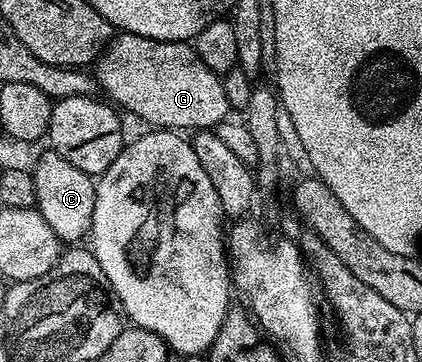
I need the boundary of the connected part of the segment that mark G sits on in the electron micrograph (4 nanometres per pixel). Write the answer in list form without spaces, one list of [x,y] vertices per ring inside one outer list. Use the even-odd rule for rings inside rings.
[[[120,32],[108,41],[107,48],[95,61],[94,80],[104,87],[103,95],[113,105],[119,106],[125,113],[133,112],[140,120],[156,130],[212,130],[217,124],[229,119],[230,109],[226,102],[226,90],[223,79],[198,58],[195,47],[183,40],[151,40],[138,34]]]

